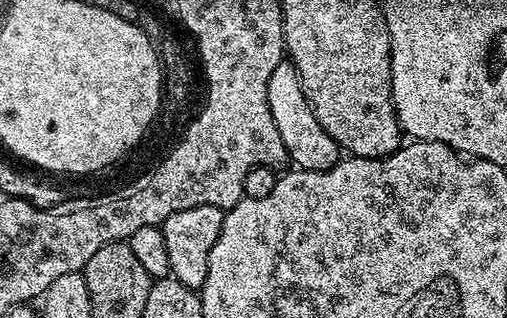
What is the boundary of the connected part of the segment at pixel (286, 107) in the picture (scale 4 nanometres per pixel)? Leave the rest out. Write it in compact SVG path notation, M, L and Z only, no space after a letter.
M285 61L270 73L270 89L268 90L270 113L274 113L274 121L278 125L278 133L282 133L282 142L286 144L289 160L302 171L325 171L340 162L342 152L340 146L318 125L318 117L314 117L312 107L300 88L300 79L296 75L296 67L291 61Z

